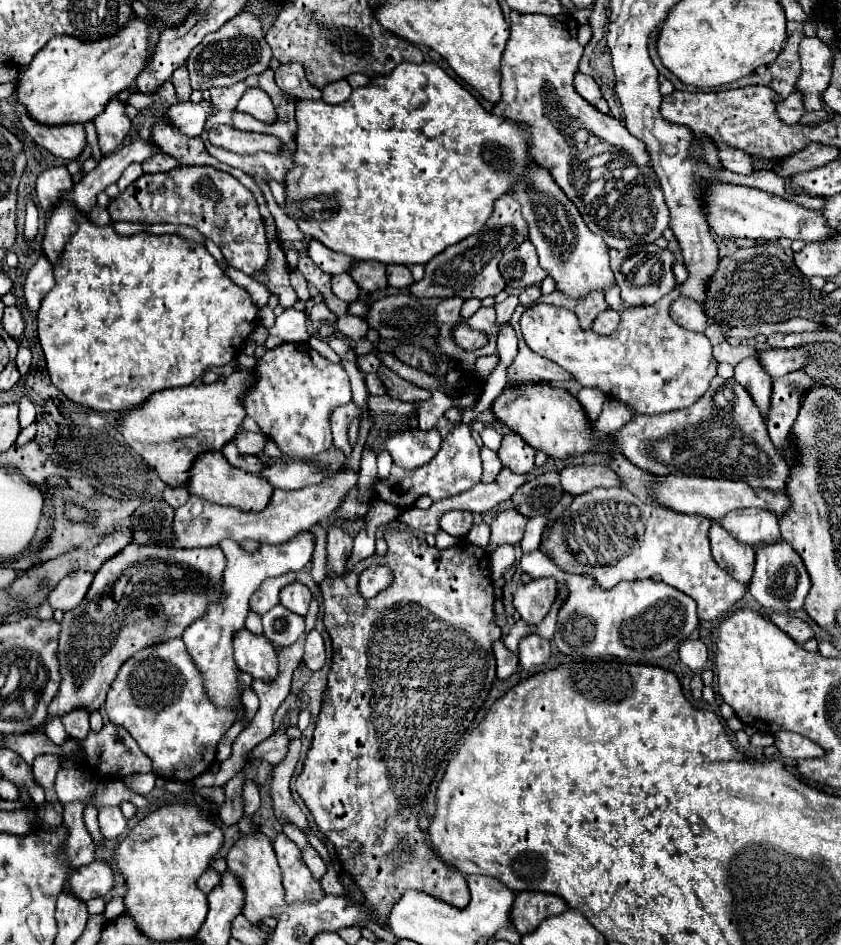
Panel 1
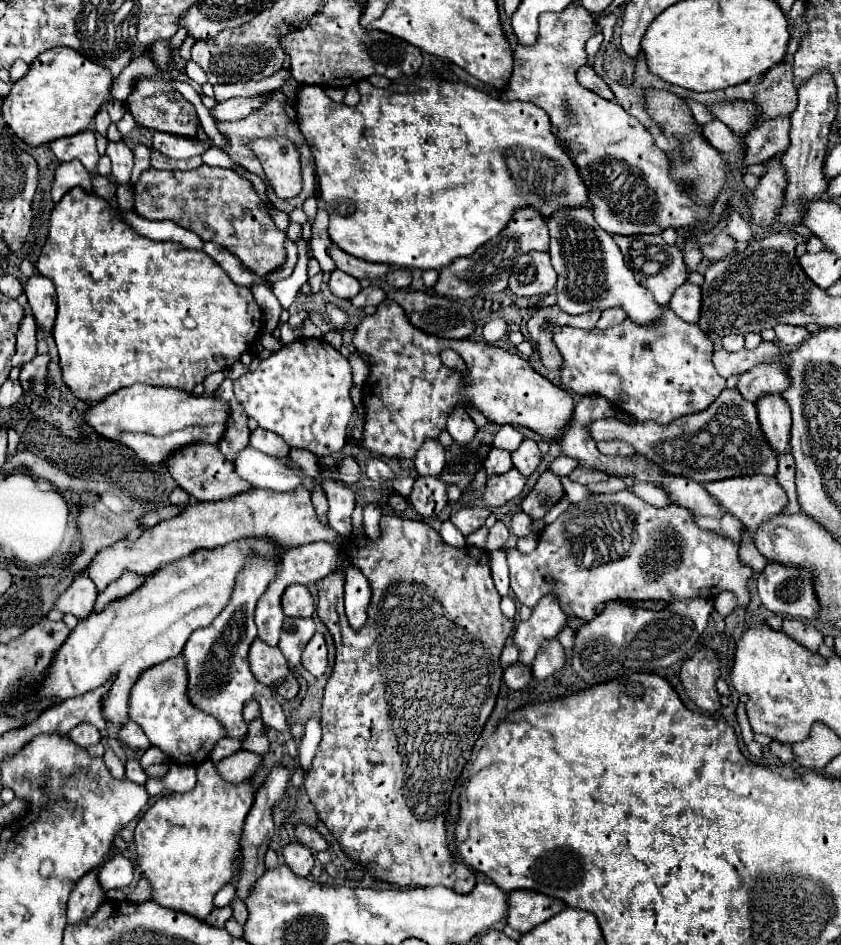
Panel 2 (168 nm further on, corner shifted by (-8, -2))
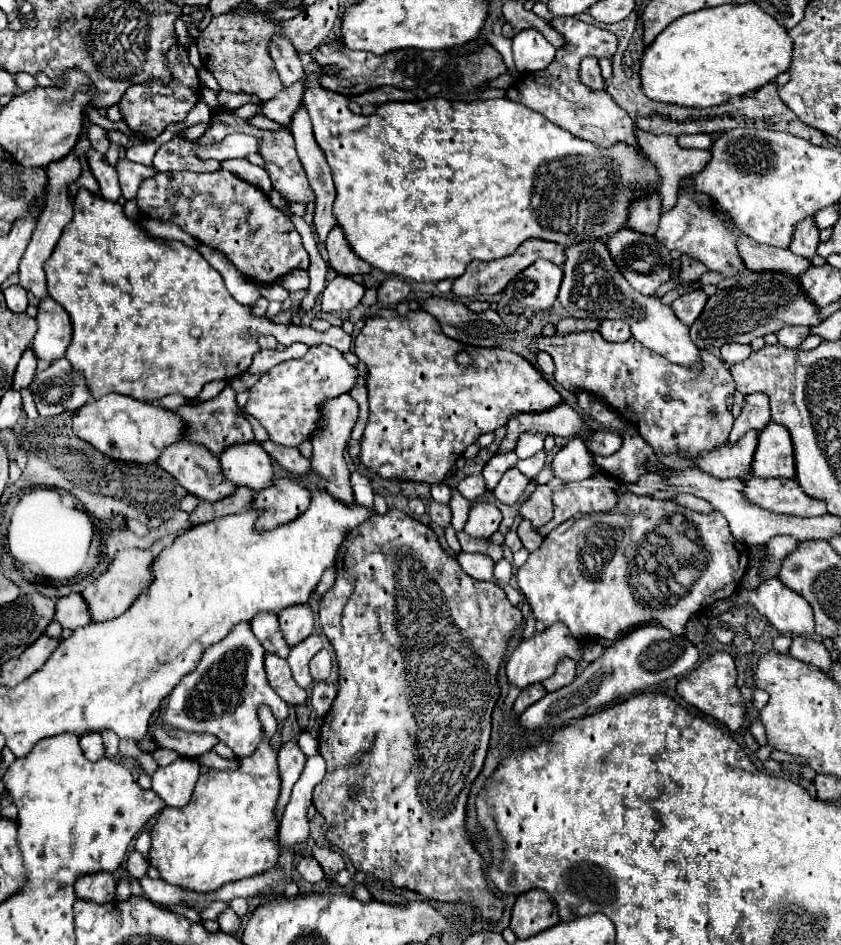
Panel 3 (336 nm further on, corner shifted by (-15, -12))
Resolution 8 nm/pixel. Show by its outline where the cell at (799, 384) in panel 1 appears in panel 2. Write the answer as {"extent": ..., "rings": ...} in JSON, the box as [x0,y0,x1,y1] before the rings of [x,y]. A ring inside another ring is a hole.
{"extent":[776,452,802,514],"rings":[[[786,452],[782,458],[778,458],[778,474],[776,474],[778,484],[786,490],[788,494],[788,506],[786,506],[786,514],[796,514],[802,512],[798,502],[796,502],[796,486],[794,486],[794,456],[792,452]]]}

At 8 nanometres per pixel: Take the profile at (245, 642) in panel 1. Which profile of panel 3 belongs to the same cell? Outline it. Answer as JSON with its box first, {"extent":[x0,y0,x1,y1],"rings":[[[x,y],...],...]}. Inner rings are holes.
{"extent":[265,654,307,706],"rings":[[[265,654],[265,670],[267,670],[267,680],[269,680],[271,688],[289,706],[301,706],[307,702],[307,692],[301,686],[297,686],[297,682],[293,680],[287,660],[283,660],[275,654]]]}

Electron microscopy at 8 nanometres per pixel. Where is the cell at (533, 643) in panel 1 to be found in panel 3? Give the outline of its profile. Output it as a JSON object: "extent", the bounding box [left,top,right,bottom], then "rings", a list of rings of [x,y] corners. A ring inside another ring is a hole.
{"extent":[543,658,575,692],"rings":[[[565,658],[565,660],[559,662],[555,674],[543,682],[543,686],[547,688],[547,692],[555,692],[555,690],[571,684],[573,678],[575,678],[575,662]]]}

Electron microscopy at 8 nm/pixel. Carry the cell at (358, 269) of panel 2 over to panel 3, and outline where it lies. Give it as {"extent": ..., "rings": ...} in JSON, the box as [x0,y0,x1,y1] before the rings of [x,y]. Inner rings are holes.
{"extent":[325,226,371,274],"rings":[[[333,226],[325,244],[327,244],[327,252],[329,252],[329,264],[339,274],[367,274],[367,272],[371,272],[371,264],[361,260],[349,248],[349,242],[347,242],[341,226]]]}

